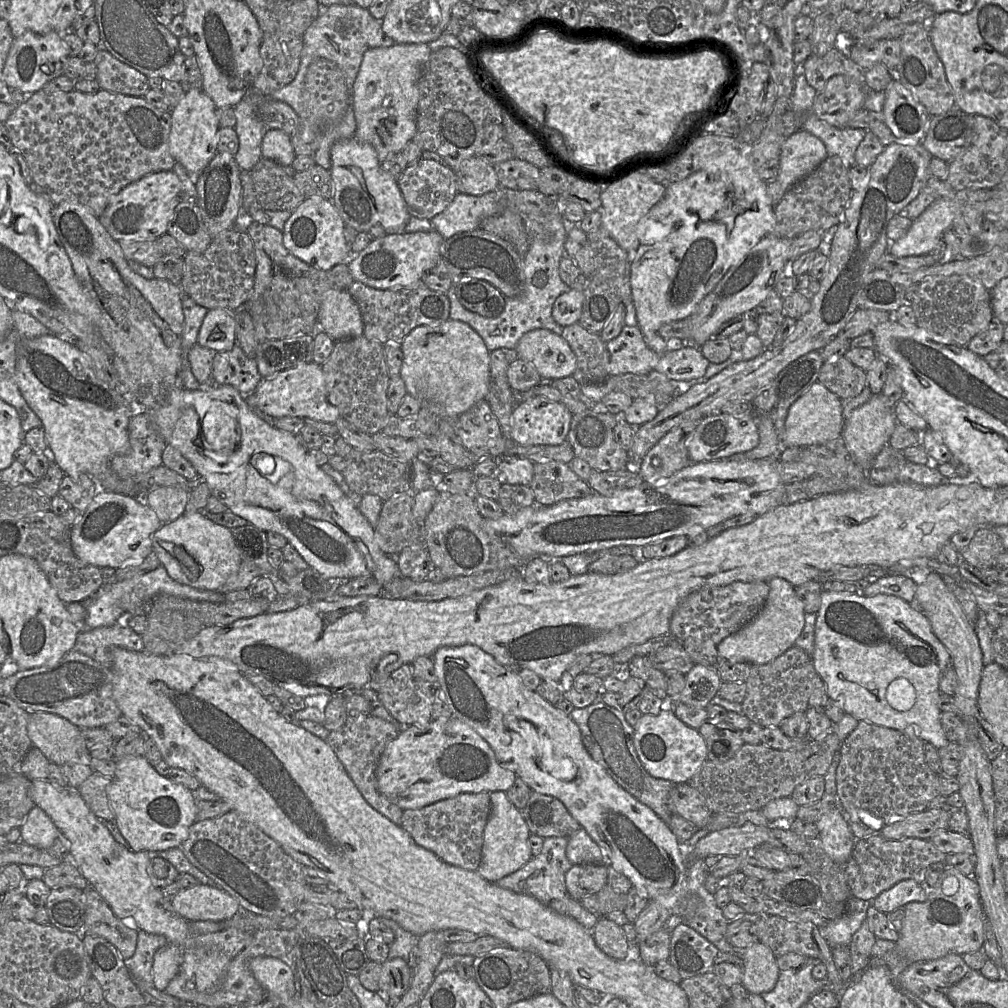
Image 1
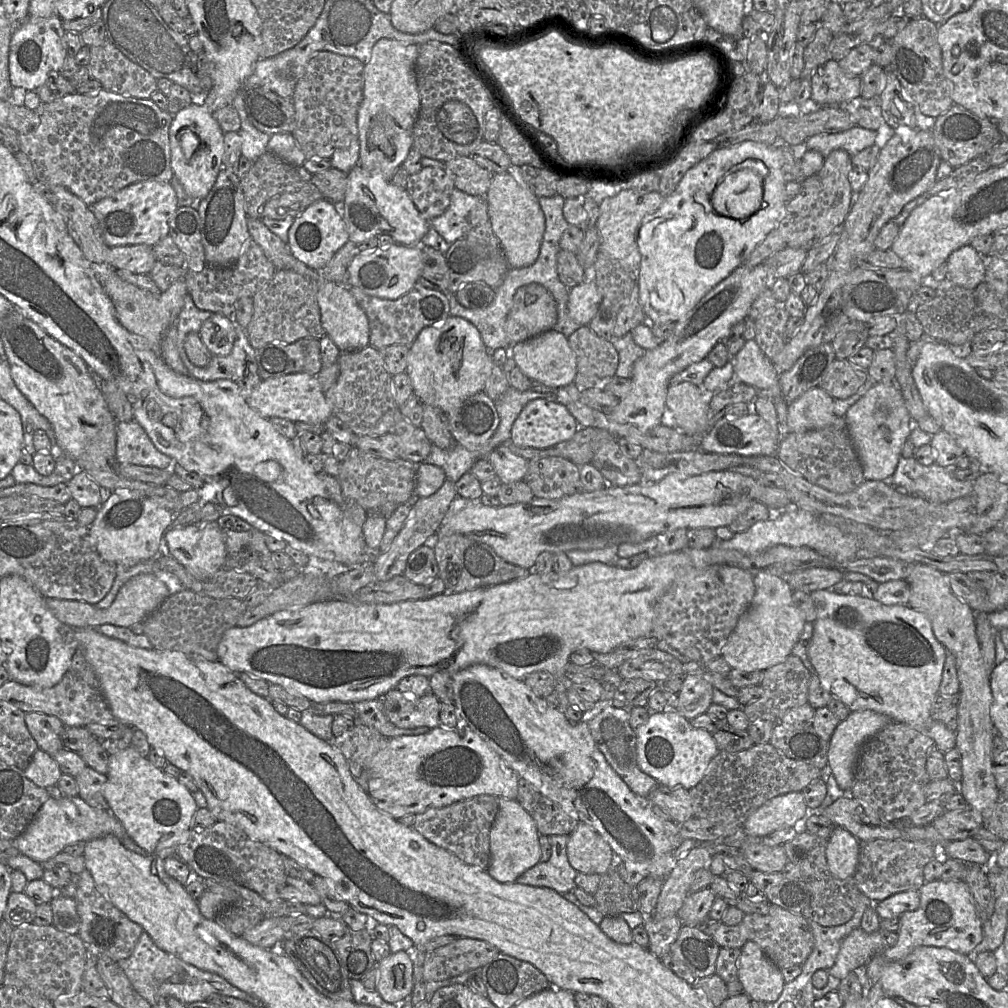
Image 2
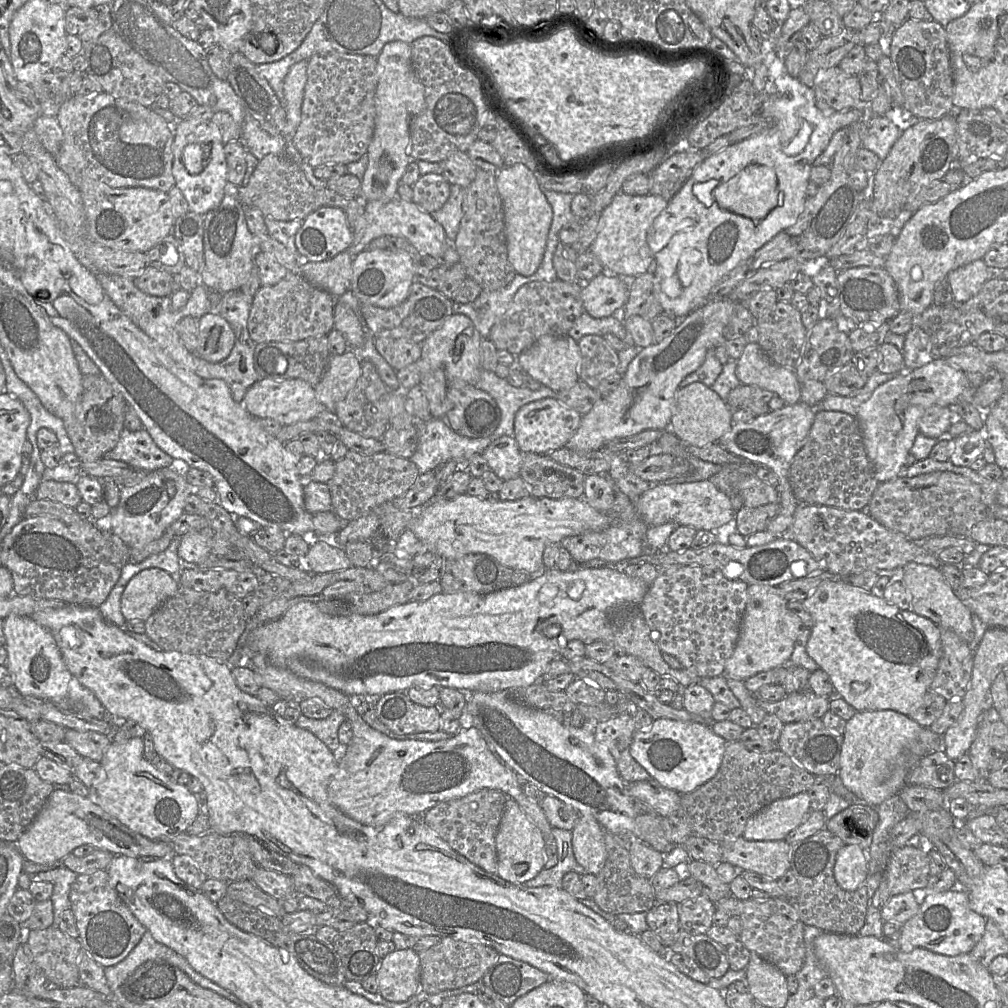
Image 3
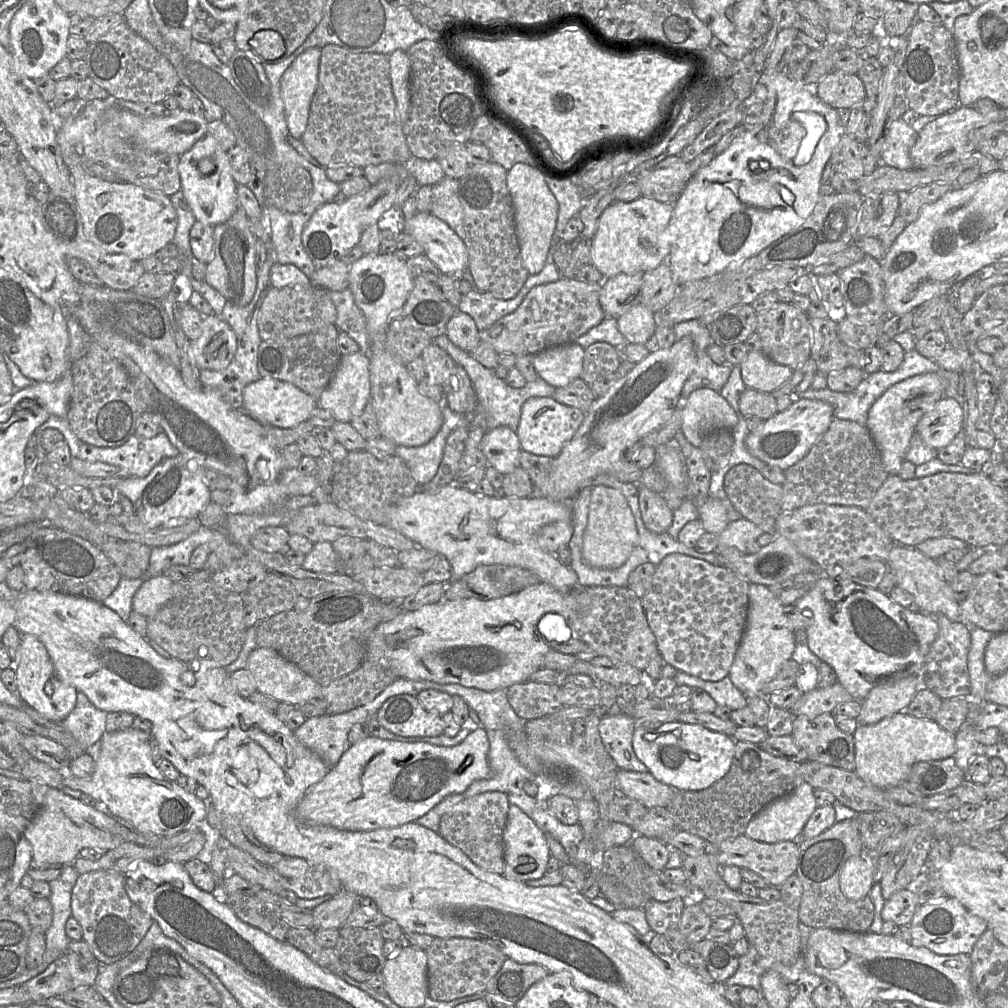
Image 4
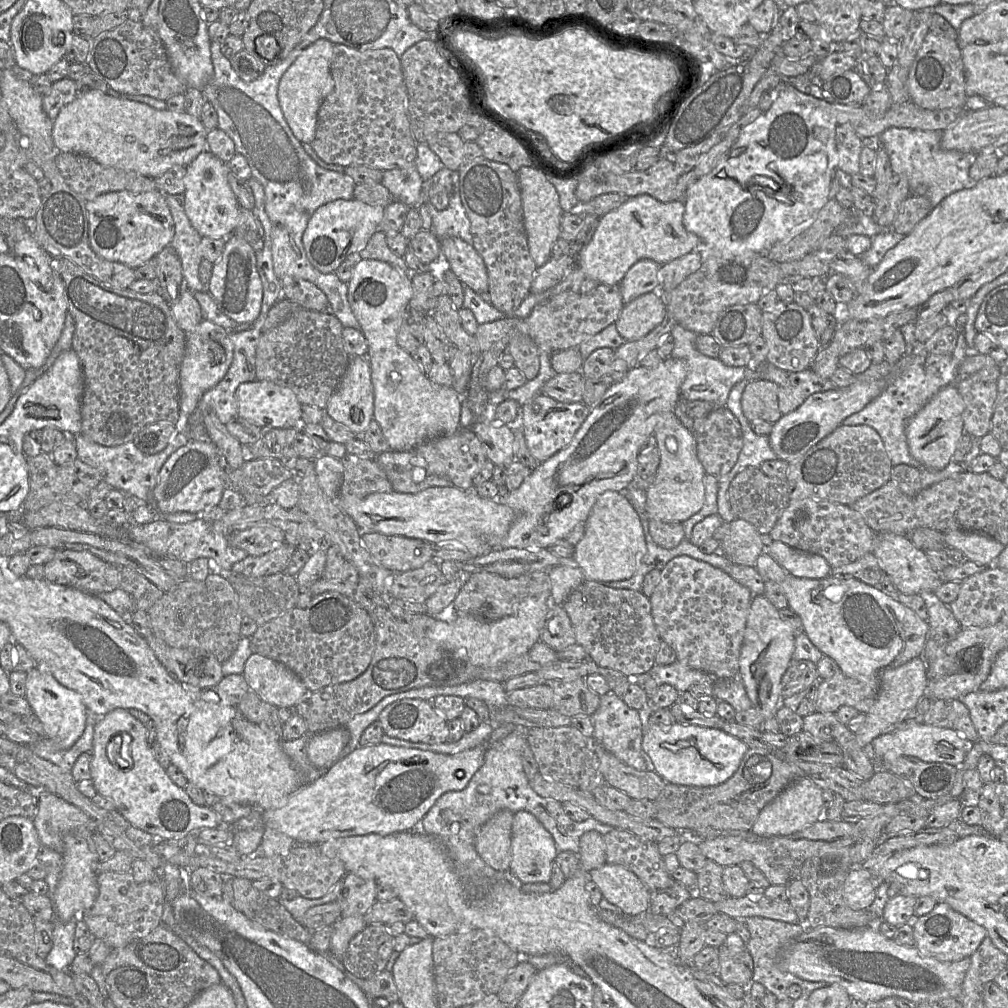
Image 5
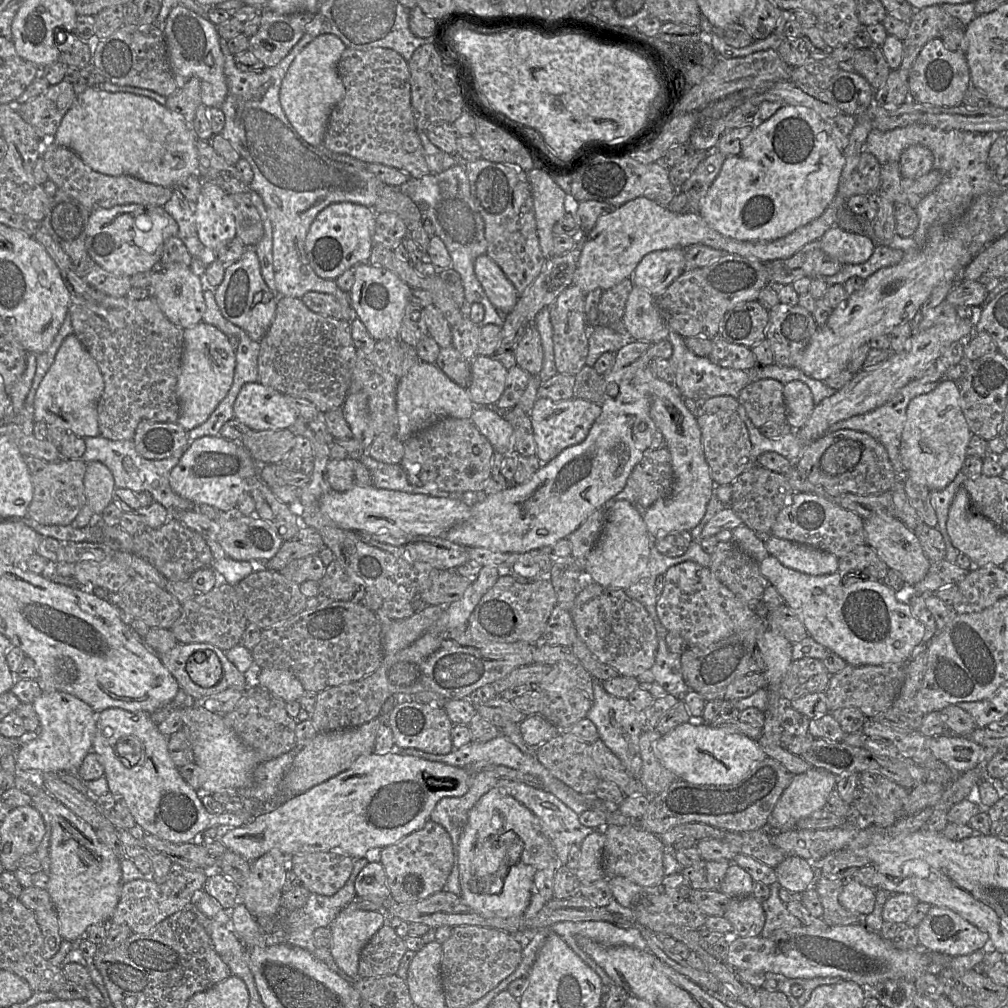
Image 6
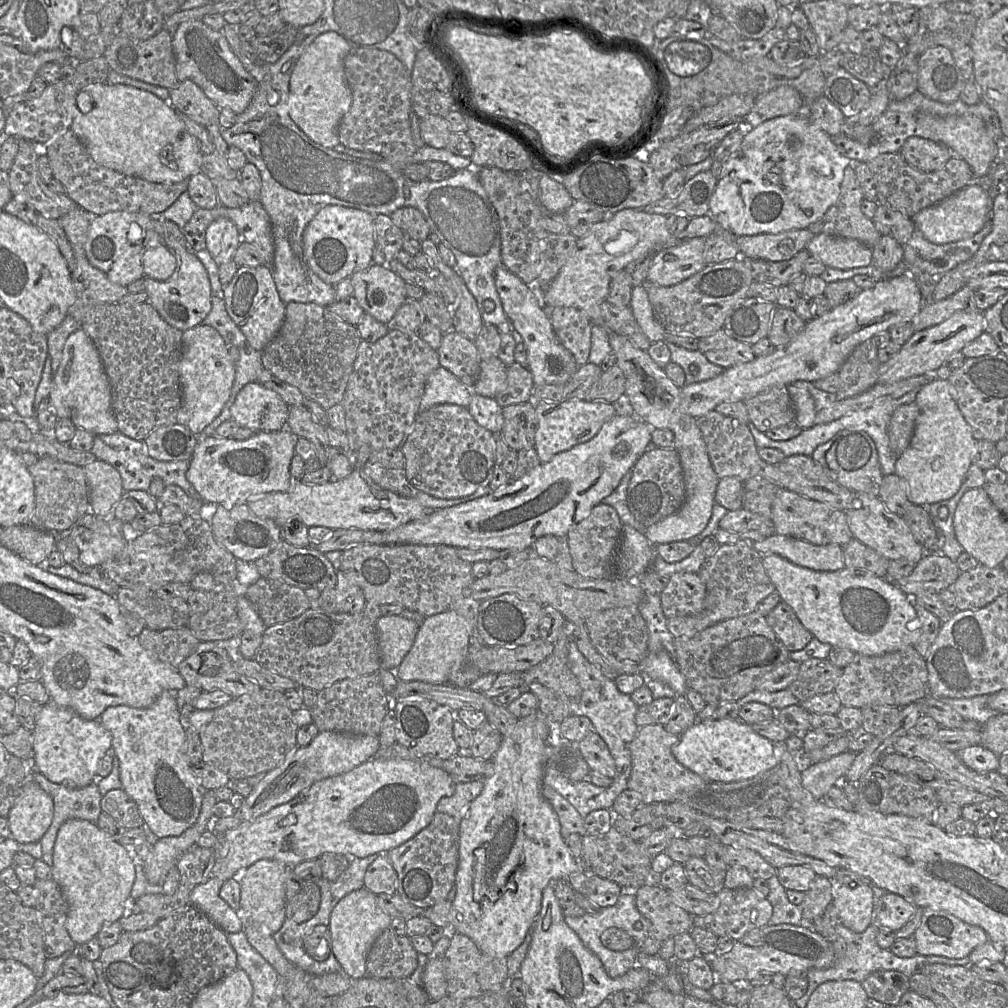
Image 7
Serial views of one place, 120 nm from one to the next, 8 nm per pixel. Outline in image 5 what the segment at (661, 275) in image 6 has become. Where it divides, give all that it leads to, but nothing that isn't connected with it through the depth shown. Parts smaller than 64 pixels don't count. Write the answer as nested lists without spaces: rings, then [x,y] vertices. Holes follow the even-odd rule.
[[[642,259],[627,271],[619,284],[624,304],[641,295],[659,290],[657,273],[660,266],[653,260]]]

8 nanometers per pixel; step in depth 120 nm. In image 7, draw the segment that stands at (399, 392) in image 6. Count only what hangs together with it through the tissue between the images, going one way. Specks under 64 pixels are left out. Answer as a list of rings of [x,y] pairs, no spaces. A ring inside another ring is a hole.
[[[440,366],[428,377],[419,405],[419,413],[438,404],[468,407],[472,390],[450,371]]]

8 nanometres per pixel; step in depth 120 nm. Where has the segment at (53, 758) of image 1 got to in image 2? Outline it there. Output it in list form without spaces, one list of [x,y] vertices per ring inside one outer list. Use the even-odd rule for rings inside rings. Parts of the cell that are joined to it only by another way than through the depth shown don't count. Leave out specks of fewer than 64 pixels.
[[[40,712],[25,713],[26,726],[38,748],[53,756],[63,749],[62,732],[65,725],[54,715]]]

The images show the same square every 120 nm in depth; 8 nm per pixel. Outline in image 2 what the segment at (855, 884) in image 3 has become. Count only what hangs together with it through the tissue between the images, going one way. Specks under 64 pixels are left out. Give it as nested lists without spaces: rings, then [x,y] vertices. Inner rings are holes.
[[[835,826],[826,847],[826,859],[831,874],[841,880],[853,877],[859,852],[860,841],[845,828]]]

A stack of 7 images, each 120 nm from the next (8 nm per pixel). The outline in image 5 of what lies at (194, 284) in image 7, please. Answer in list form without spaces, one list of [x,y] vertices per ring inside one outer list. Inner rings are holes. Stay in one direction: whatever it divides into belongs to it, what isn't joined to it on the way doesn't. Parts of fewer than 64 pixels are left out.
[[[184,281],[181,284],[180,297],[170,305],[170,310],[177,326],[186,334],[194,332],[203,321],[200,304],[195,299]]]

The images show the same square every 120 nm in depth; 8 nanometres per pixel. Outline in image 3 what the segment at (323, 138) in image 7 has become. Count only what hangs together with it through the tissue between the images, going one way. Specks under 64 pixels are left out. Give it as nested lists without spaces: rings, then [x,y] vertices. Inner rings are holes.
[[[301,60],[289,69],[284,80],[284,95],[288,119],[288,135],[293,138],[301,123],[304,89],[307,82],[308,60]]]

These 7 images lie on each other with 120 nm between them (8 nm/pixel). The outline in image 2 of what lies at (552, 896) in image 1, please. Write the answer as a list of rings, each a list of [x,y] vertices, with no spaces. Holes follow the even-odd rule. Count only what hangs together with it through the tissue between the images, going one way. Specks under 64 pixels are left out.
[[[551,835],[549,842],[551,845],[549,860],[540,861],[526,870],[515,882],[522,885],[546,887],[556,891],[599,925],[605,916],[594,906],[583,905],[573,893],[573,889],[576,887],[574,880],[578,871],[568,861],[568,835]]]

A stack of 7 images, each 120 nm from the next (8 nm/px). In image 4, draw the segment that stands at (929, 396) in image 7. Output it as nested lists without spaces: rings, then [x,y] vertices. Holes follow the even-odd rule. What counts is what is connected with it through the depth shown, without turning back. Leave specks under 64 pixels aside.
[[[943,397],[920,419],[915,433],[927,446],[939,450],[962,431],[963,420],[961,404],[953,398]]]

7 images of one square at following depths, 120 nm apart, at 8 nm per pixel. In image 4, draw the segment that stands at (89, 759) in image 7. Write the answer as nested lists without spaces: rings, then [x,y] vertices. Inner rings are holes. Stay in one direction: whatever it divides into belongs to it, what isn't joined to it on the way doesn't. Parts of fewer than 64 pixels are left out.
[[[21,634],[19,661],[15,665],[15,673],[17,694],[23,703],[34,708],[46,719],[60,722],[75,707],[78,691],[58,677],[45,645],[32,634]]]

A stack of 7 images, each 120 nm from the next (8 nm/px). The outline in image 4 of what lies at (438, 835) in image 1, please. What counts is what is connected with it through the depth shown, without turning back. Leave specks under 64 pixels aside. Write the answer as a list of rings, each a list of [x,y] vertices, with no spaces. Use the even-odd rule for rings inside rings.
[[[490,791],[475,795],[442,817],[438,834],[465,853],[477,866],[501,875],[504,873],[503,833],[509,806],[507,795],[503,792]]]

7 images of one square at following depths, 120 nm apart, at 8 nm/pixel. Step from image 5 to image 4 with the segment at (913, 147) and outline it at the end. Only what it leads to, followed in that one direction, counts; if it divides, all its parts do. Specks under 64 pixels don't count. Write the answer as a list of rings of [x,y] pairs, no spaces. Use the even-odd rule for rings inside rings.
[[[901,118],[894,121],[884,143],[880,163],[901,170],[914,169],[910,151],[917,138],[918,131],[910,124]]]

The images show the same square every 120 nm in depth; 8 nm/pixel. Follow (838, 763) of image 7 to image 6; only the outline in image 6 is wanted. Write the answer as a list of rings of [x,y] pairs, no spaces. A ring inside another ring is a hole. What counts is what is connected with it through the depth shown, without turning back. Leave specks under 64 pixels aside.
[[[814,767],[794,775],[769,816],[766,828],[771,832],[794,829],[800,819],[821,811],[837,780],[834,774]]]

